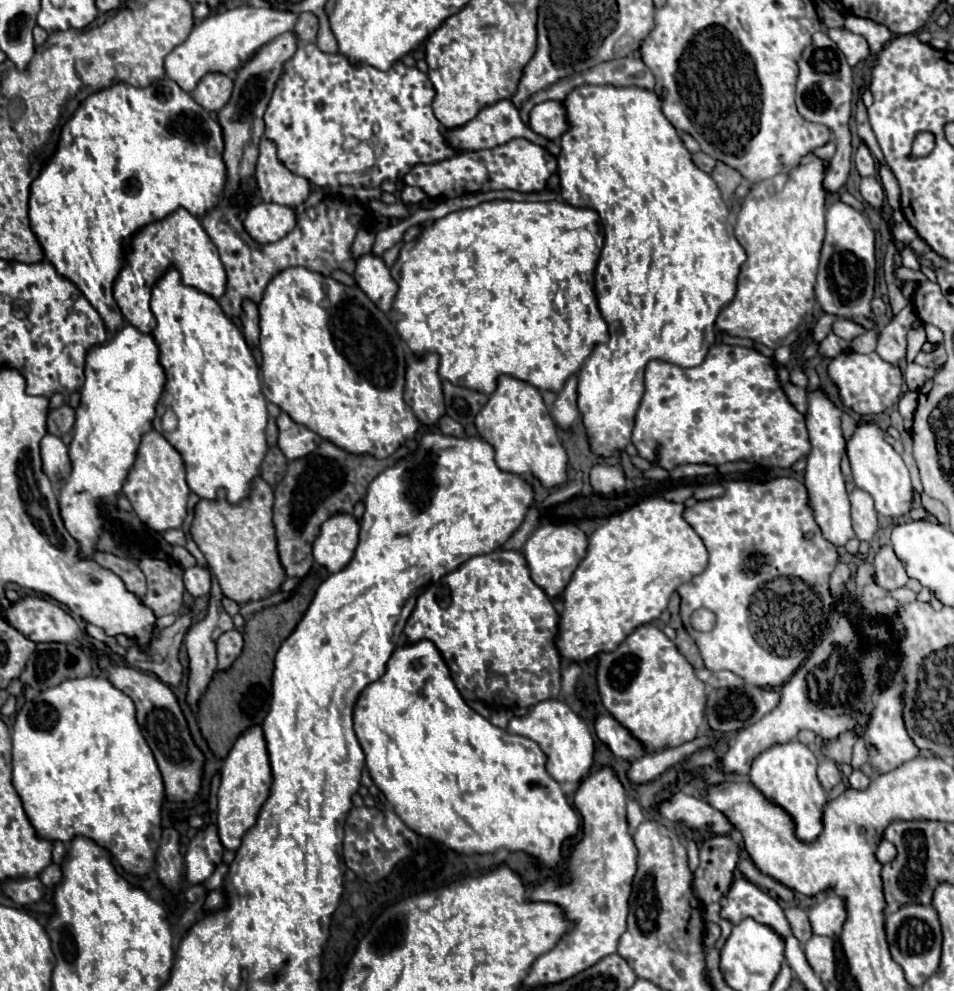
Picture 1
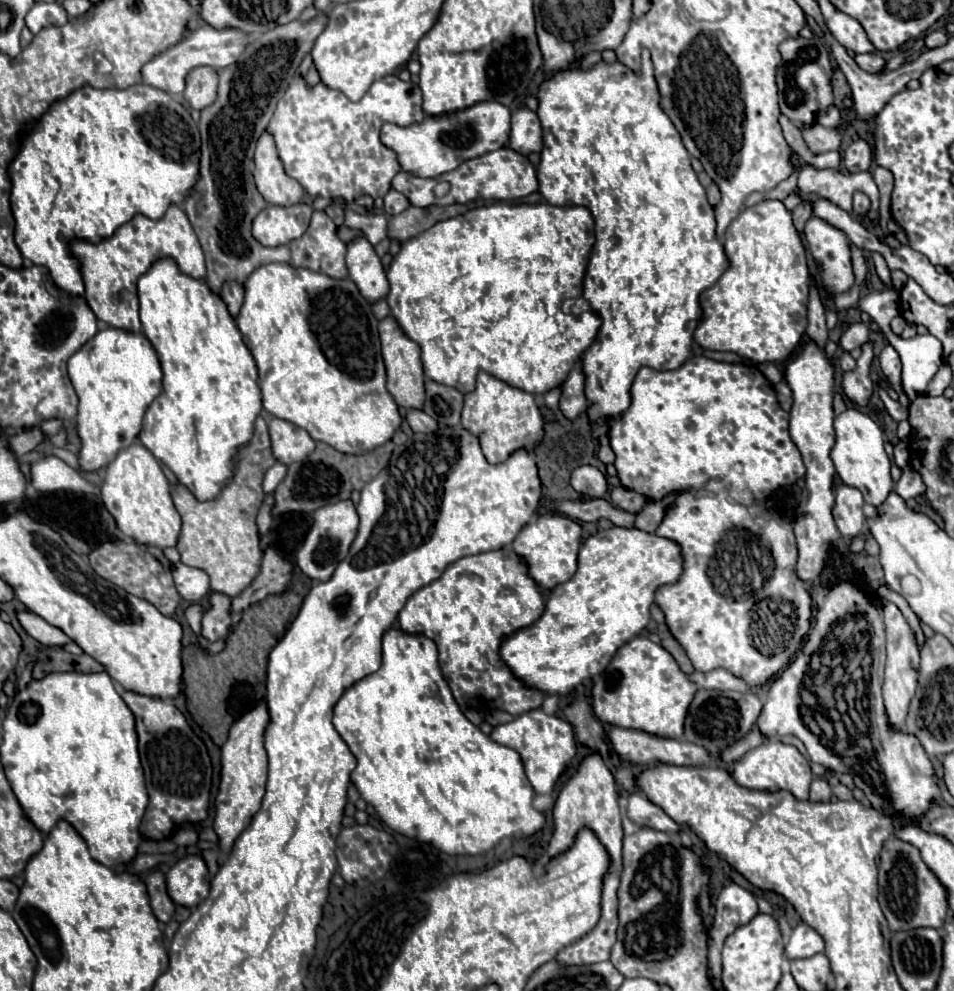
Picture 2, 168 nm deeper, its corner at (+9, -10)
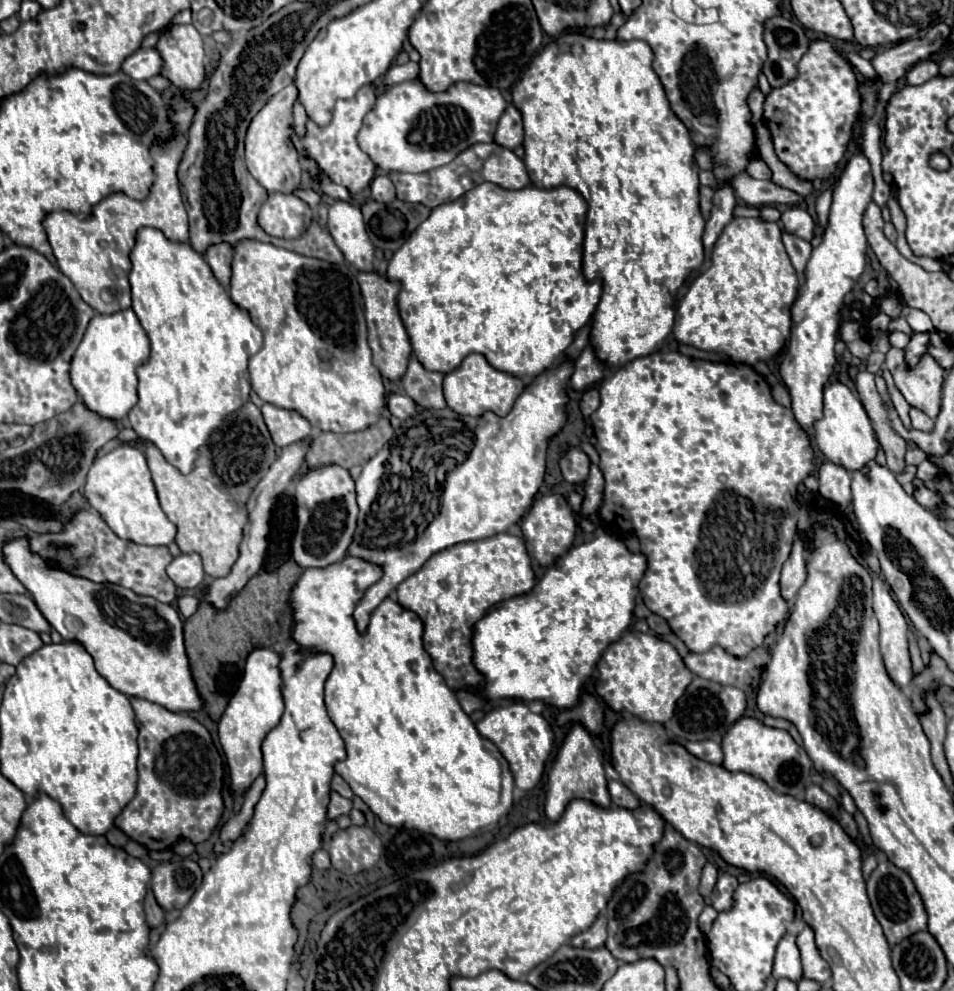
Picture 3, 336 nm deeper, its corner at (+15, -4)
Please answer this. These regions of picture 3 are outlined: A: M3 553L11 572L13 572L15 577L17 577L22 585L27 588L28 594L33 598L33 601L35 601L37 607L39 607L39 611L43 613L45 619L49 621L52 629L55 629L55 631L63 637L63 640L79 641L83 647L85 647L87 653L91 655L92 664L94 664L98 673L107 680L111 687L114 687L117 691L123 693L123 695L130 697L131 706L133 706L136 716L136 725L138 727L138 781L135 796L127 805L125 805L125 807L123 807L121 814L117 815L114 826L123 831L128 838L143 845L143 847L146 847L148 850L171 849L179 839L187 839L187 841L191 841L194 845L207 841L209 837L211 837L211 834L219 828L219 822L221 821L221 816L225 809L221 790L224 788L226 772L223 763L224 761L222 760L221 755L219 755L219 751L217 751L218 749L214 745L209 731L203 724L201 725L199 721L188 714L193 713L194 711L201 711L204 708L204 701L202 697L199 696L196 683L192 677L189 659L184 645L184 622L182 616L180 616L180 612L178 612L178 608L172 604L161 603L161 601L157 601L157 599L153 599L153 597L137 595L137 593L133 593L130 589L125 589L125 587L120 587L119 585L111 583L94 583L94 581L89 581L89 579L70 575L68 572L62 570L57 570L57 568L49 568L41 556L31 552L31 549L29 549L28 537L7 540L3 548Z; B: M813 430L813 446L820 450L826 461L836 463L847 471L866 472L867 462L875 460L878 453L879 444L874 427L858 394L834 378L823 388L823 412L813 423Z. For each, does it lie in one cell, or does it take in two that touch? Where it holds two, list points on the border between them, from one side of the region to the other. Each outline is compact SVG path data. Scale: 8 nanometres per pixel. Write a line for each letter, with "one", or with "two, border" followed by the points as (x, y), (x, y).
A: two, border (130, 698), (144, 698), (156, 702), (173, 712), (185, 712), (187, 714)
B: one

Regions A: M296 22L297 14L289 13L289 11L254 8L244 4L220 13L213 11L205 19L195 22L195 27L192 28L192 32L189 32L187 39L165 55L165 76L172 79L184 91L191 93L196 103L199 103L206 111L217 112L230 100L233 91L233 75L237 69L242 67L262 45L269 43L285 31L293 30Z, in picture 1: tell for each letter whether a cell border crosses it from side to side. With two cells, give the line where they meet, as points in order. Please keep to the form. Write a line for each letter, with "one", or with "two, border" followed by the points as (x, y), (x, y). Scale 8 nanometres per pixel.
A: two, border (232, 75), (218, 71), (208, 72), (191, 92)

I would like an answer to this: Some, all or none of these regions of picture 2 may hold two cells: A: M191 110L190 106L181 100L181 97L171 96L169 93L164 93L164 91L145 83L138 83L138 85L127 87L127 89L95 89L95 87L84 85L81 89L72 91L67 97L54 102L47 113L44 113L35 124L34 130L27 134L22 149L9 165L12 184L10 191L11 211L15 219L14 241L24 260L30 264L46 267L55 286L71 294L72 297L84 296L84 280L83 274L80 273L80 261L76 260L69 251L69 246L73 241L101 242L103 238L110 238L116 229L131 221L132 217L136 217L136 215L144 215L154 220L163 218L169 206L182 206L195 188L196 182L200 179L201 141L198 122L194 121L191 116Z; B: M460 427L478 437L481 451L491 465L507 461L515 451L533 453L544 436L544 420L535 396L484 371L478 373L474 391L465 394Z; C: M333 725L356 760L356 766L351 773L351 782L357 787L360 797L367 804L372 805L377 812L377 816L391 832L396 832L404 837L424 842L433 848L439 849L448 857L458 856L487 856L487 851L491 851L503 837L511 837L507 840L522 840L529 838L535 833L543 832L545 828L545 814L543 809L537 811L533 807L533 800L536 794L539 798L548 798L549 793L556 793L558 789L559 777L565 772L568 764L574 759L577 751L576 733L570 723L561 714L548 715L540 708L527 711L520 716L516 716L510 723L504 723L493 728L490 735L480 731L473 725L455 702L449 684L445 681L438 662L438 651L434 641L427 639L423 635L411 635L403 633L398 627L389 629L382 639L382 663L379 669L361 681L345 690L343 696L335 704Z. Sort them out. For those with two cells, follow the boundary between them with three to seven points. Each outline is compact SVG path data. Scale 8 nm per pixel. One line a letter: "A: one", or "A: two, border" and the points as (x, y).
A: one
B: one
C: two, border (490, 735), (492, 740), (512, 748), (518, 754), (522, 761), (523, 772), (535, 794)

